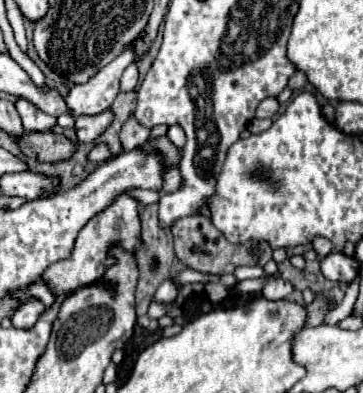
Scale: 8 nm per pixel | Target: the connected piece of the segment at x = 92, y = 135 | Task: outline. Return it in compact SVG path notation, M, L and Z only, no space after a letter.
M103 111L101 115L93 115L93 117L81 115L81 117L75 121L77 141L79 141L79 143L91 143L91 141L95 141L95 139L105 131L105 127L109 127L111 119L113 119L111 111Z

